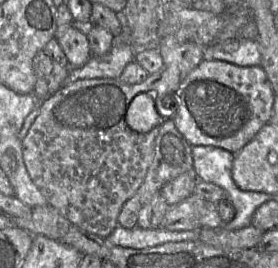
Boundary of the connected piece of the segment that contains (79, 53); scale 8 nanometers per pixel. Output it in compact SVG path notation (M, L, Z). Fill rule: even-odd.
M72 25L57 26L55 39L72 68L83 66L93 56L87 36Z

